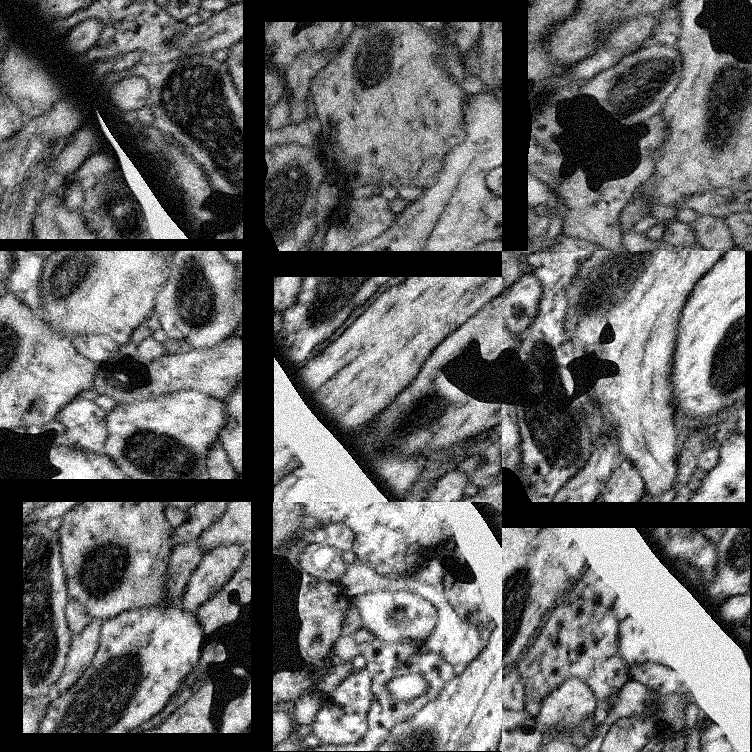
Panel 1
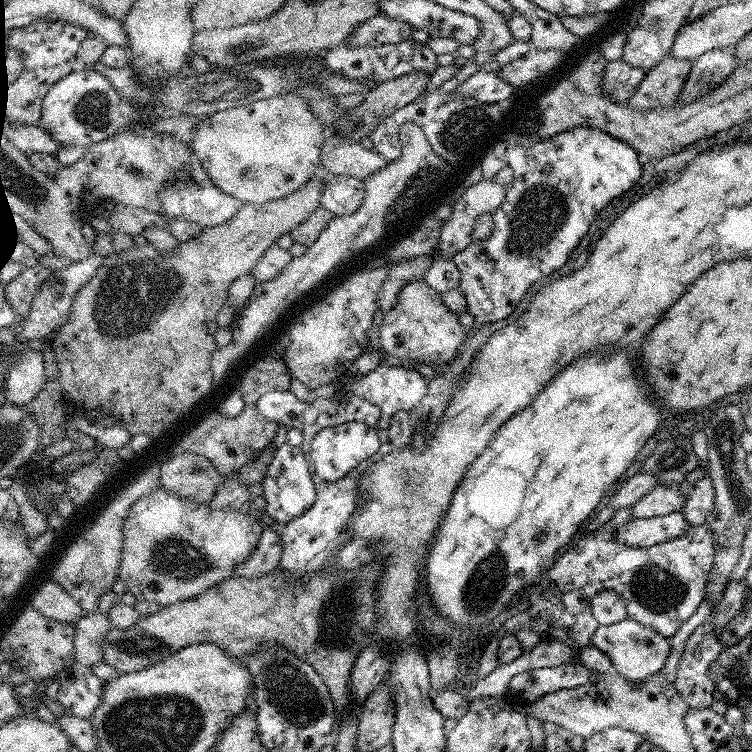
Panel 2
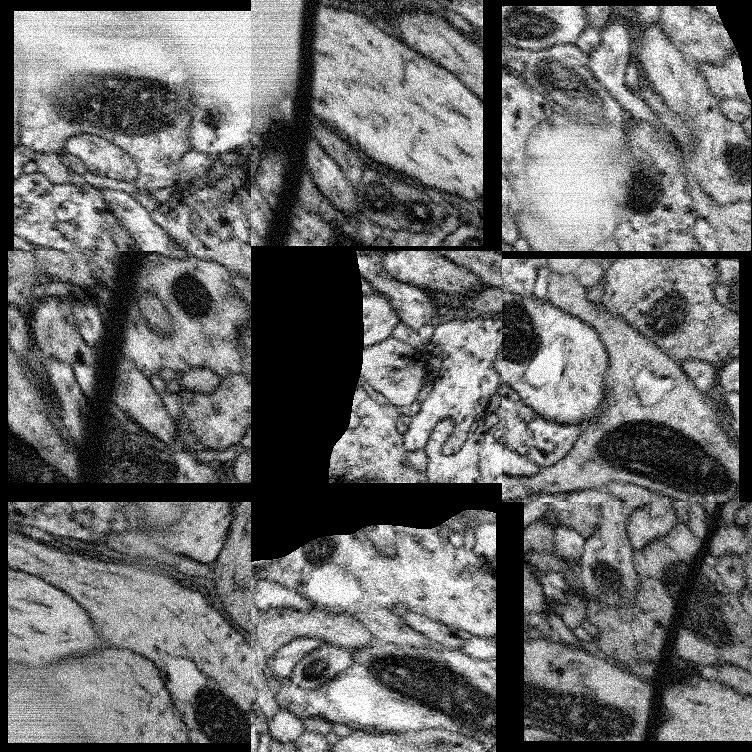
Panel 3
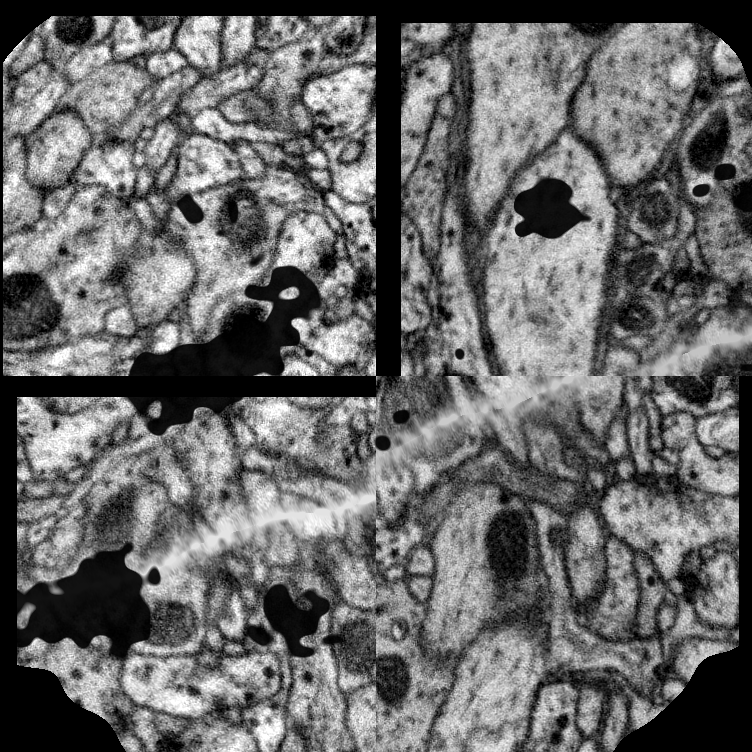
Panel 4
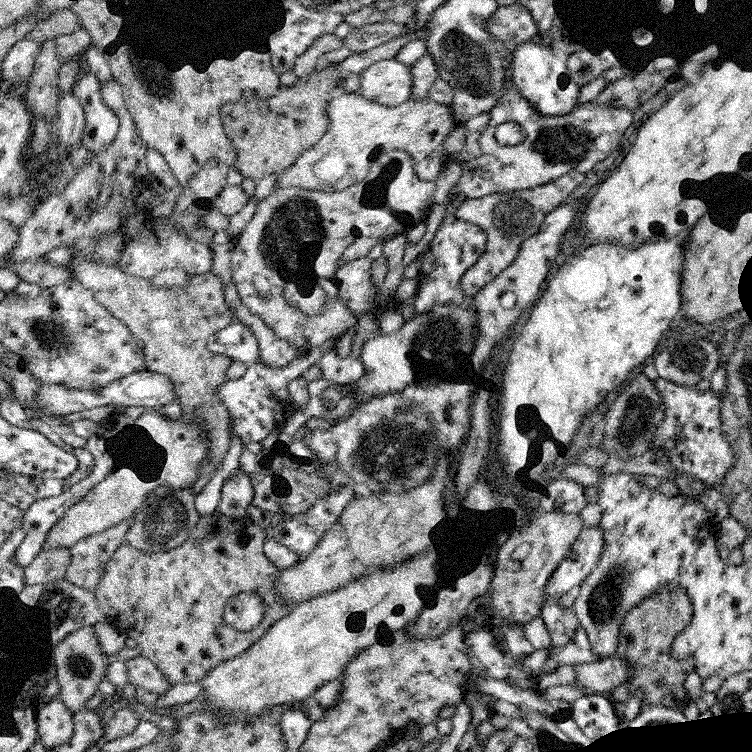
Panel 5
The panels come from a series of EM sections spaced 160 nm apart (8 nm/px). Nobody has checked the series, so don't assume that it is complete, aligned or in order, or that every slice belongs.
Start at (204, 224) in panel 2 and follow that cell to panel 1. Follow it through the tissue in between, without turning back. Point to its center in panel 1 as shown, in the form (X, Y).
(717, 143)

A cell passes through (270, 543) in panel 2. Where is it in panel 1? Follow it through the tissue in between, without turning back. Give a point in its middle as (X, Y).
(515, 310)

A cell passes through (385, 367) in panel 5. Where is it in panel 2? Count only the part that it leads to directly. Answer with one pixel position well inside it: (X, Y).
(394, 390)

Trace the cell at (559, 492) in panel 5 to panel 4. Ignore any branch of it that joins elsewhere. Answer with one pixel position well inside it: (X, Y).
(622, 360)

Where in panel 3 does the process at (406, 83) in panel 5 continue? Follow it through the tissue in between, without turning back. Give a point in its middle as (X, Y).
(229, 109)

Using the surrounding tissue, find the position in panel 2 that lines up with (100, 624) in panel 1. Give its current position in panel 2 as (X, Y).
(519, 154)

